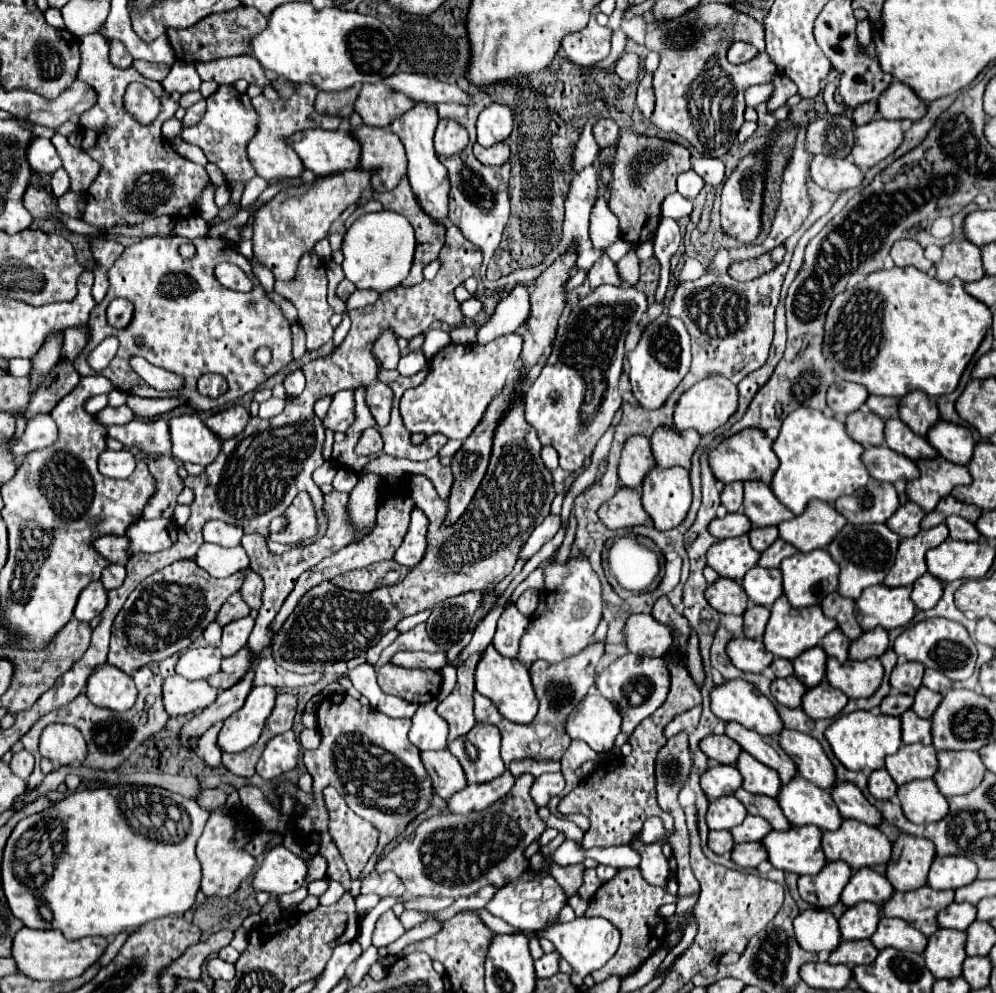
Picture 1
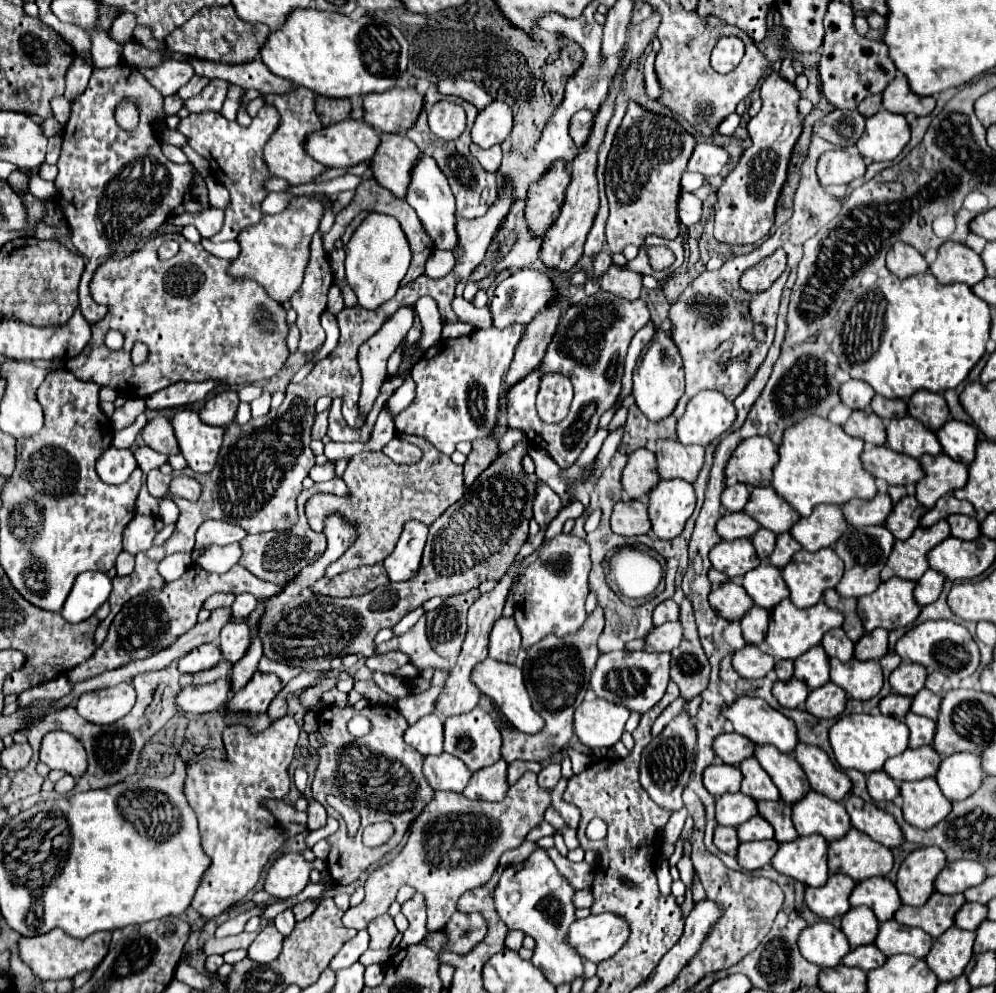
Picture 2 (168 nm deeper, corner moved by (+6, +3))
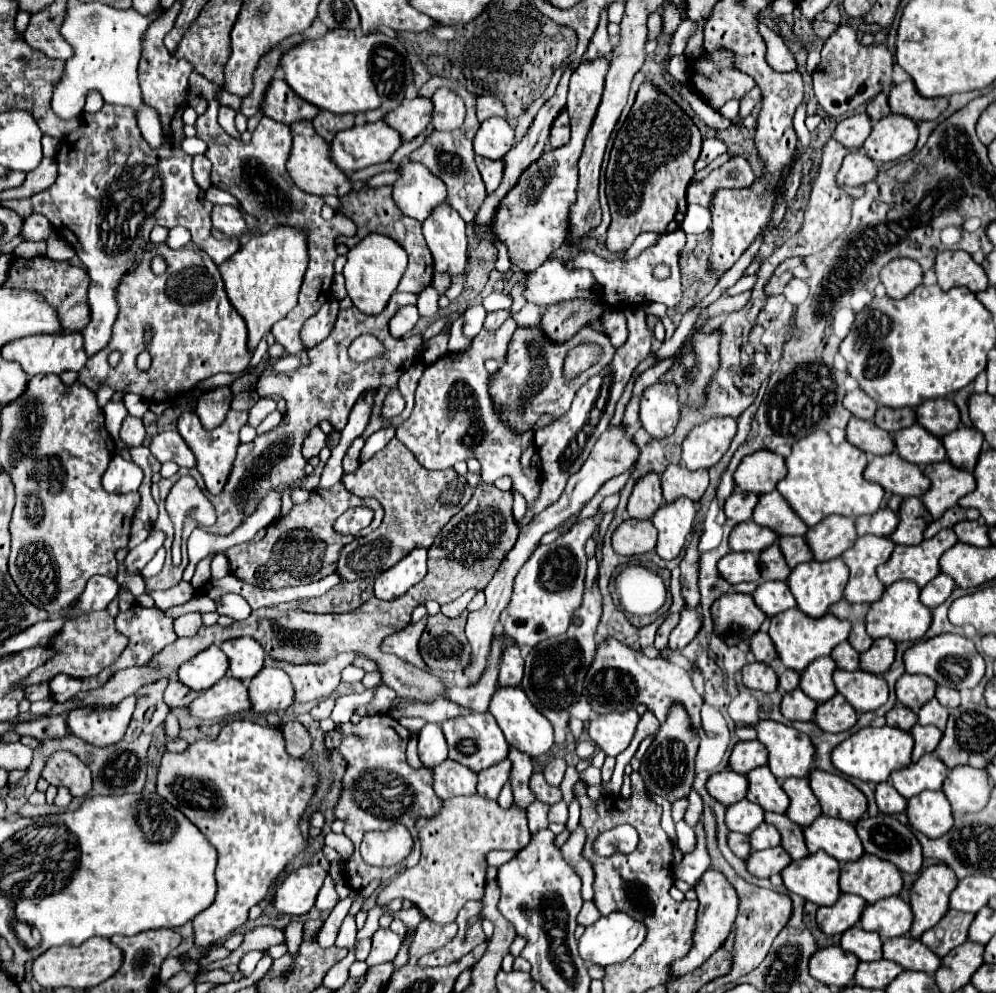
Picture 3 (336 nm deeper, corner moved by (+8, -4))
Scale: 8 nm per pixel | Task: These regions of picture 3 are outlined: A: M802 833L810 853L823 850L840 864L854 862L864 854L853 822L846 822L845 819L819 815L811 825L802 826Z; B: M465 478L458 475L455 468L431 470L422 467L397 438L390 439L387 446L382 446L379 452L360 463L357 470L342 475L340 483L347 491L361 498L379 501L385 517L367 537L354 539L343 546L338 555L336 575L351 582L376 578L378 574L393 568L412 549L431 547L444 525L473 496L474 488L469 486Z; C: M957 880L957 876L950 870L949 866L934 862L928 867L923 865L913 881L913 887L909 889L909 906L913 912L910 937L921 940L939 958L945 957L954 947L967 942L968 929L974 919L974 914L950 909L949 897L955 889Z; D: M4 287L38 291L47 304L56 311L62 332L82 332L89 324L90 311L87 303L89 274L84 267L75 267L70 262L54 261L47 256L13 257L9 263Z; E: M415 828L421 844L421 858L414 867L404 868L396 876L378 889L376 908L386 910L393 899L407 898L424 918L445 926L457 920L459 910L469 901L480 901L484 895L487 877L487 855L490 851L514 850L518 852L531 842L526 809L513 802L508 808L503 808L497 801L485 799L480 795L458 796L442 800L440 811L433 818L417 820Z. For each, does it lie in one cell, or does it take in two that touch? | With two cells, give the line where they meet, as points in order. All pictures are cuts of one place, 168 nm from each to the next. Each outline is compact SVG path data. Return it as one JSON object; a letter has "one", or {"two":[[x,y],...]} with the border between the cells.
{"A":"one","B":"one","C":{"two":[[949,907],[939,921],[920,936],[920,939]]},"D":"one","E":"one"}

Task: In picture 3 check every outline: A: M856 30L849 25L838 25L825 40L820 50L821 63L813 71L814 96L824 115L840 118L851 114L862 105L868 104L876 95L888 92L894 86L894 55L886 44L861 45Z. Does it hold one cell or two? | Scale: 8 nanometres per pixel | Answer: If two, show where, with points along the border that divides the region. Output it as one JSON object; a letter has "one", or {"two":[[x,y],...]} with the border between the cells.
{"A":"one"}

